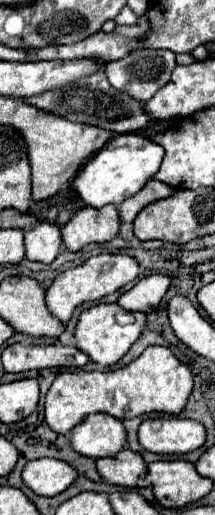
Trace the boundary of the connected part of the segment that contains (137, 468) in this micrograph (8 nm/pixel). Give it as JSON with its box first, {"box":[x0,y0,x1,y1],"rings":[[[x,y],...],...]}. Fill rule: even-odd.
{"box":[96,449,150,487],"rings":[[[122,449],[114,457],[96,459],[96,469],[106,483],[120,487],[150,487],[142,483],[142,479],[146,477],[144,459],[140,457],[140,453],[134,453],[130,449]]]}

